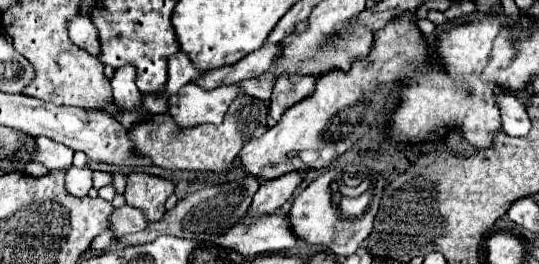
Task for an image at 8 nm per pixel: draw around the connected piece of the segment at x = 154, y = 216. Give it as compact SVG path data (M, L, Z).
M145 172L127 174L125 198L127 204L141 208L147 214L147 220L155 222L165 212L165 202L173 194L173 182Z

